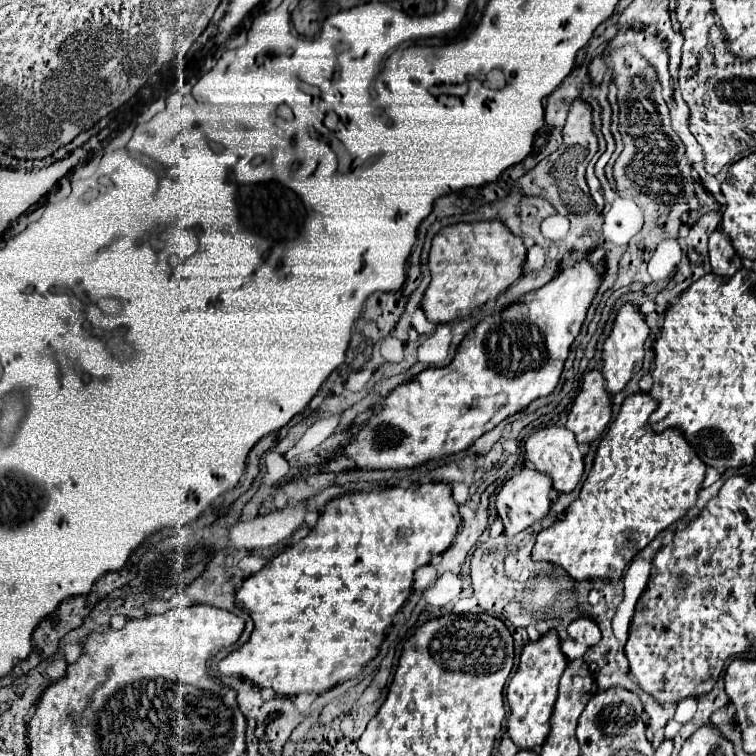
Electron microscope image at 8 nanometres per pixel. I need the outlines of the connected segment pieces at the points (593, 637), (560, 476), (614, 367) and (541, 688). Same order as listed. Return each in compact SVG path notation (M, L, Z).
M581 617L581 619L575 619L569 627L567 627L567 633L571 639L575 641L581 641L585 645L593 645L601 639L601 629L597 627L597 623L593 623L593 619L589 617Z
M549 425L549 427L537 429L533 435L529 435L529 439L525 441L525 455L527 455L527 461L531 465L535 465L535 469L553 477L553 489L559 493L573 491L583 475L583 455L579 451L579 443L577 443L573 431L569 431L563 425L561 427Z
M625 303L619 309L617 319L613 323L613 331L603 345L603 377L607 381L609 393L619 393L627 385L631 375L641 369L641 365L643 365L643 343L647 337L649 337L649 325L645 321L645 315L633 303Z
M549 631L541 635L535 643L527 643L521 651L519 669L507 685L507 703L511 707L511 715L507 719L507 733L519 749L541 747L549 733L549 717L557 699L559 677L563 675L567 665L567 657L559 645L561 641L557 631Z

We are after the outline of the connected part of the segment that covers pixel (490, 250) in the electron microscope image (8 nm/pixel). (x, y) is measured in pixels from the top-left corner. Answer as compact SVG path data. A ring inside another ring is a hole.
M501 221L457 223L443 227L435 235L429 253L431 283L421 301L425 317L435 325L451 323L471 313L475 307L485 305L521 277L523 259L523 239L513 235Z

